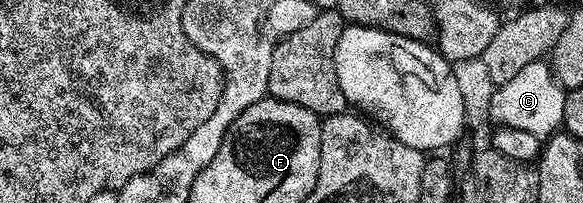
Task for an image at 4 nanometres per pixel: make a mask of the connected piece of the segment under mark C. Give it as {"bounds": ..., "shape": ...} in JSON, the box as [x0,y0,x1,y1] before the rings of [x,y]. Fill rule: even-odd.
{"bounds":[491,61,567,136],"shape":[[[546,61],[525,64],[525,68],[521,68],[513,80],[498,83],[494,89],[495,95],[491,98],[492,123],[531,130],[540,136],[550,136],[562,127],[567,91],[555,79],[555,73]]]}

